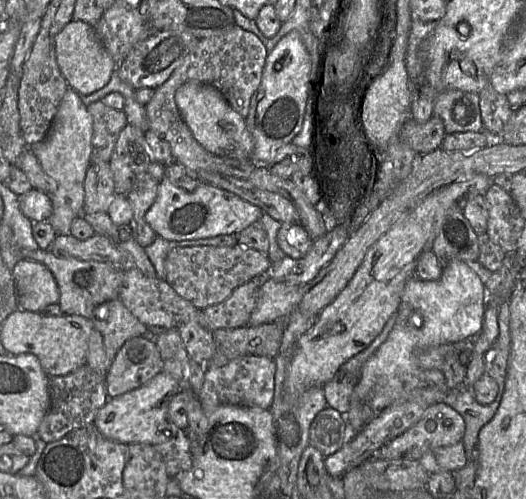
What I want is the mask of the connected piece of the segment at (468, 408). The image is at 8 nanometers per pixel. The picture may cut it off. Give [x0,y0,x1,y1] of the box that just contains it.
[443,379,505,463]

